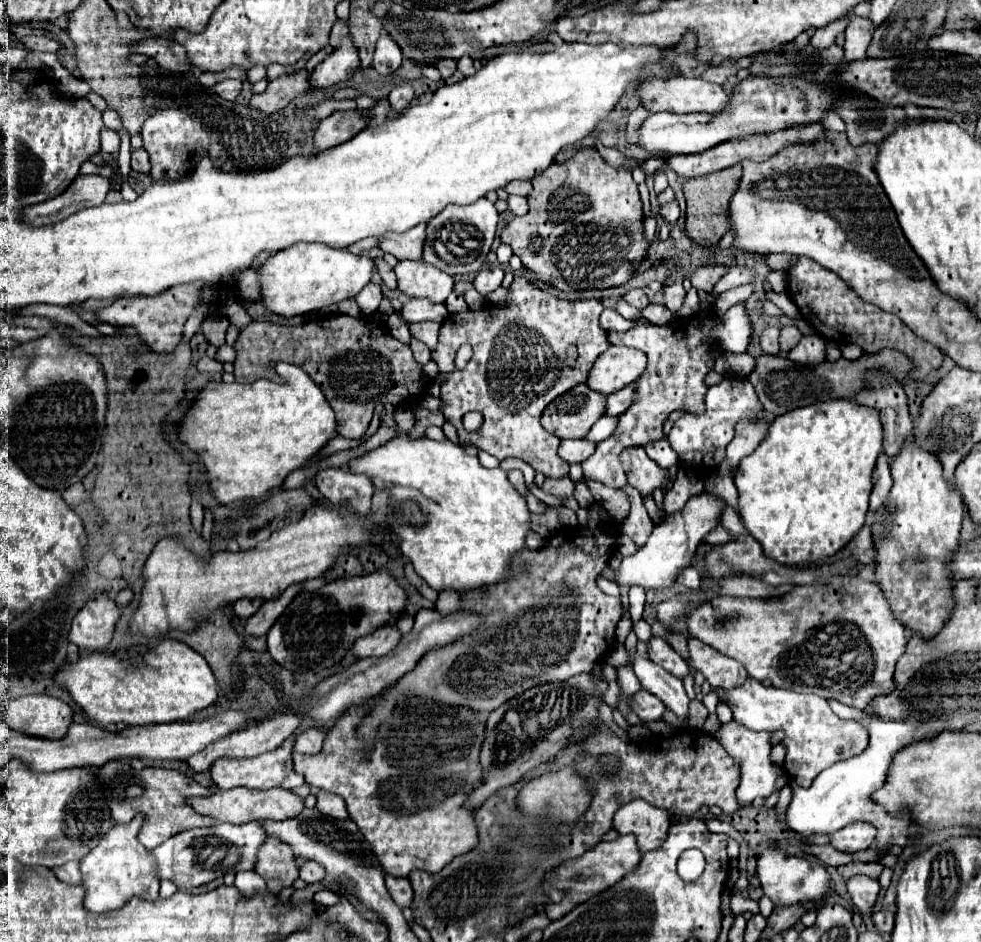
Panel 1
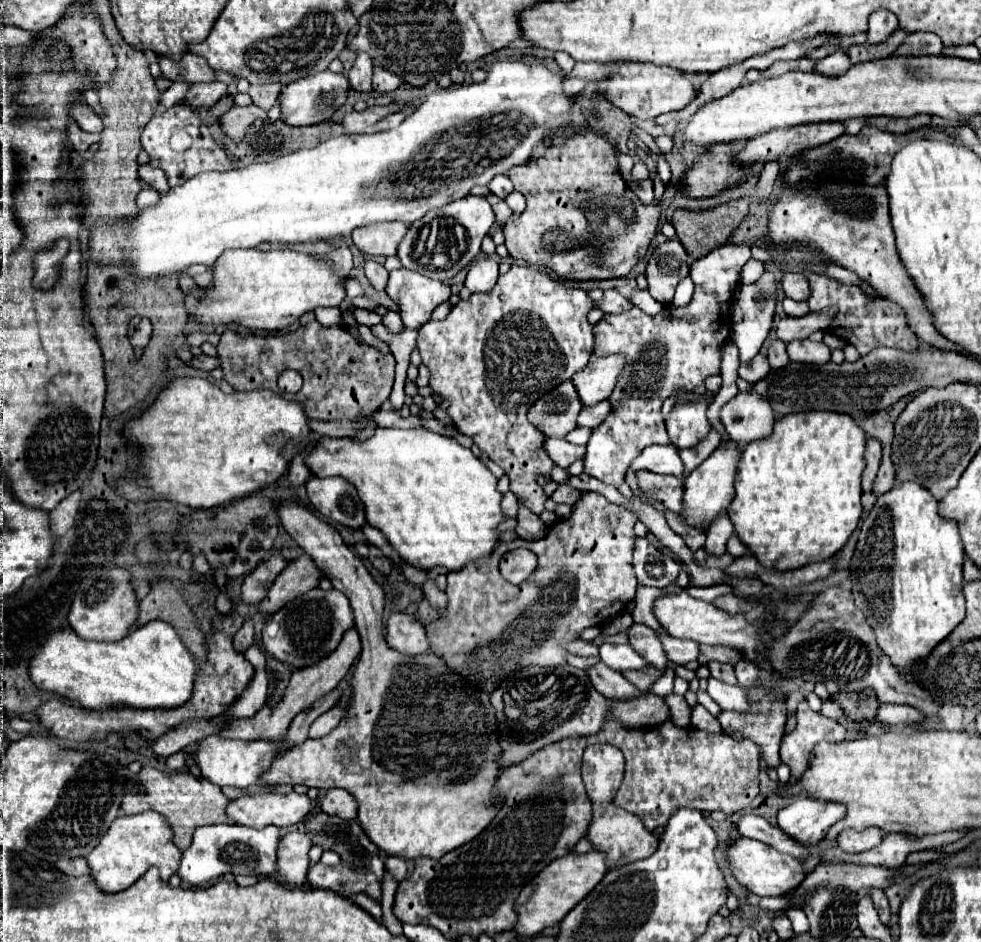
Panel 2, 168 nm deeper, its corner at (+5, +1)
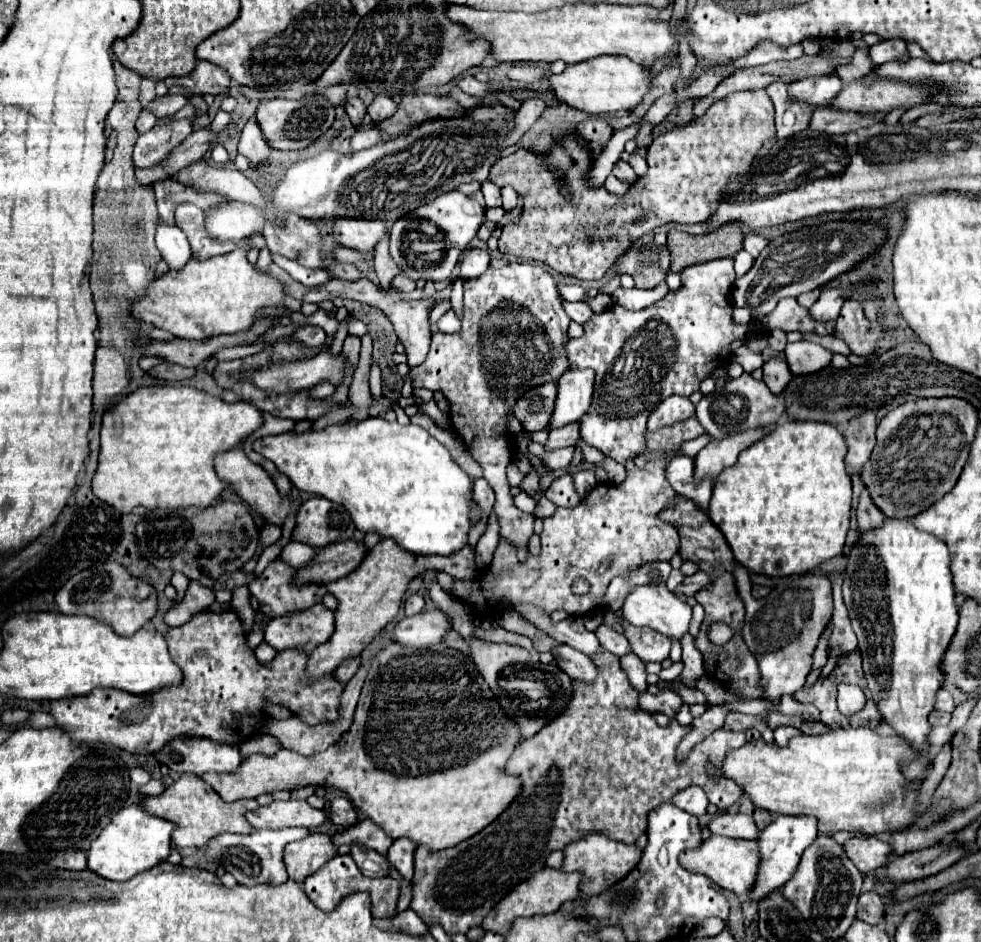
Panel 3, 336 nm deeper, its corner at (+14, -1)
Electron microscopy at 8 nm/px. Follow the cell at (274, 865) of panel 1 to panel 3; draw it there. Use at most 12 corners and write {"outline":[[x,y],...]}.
{"outline":[[311,834],[289,842],[283,862],[303,882],[337,854],[331,838]]}

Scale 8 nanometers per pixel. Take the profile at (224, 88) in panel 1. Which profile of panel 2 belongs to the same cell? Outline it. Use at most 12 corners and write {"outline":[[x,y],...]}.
{"outline":[[224,82],[192,84],[188,106],[214,106],[228,86]]}

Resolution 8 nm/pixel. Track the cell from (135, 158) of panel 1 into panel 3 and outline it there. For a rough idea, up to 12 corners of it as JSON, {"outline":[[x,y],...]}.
{"outline":[[173,180],[153,184],[159,218],[175,224],[175,210],[183,204],[213,206],[223,196],[193,194]]}

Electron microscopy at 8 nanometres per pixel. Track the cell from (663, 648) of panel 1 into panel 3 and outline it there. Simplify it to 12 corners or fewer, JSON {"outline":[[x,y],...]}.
{"outline":[[605,626],[595,630],[601,646],[621,658],[631,652],[625,634]]}

